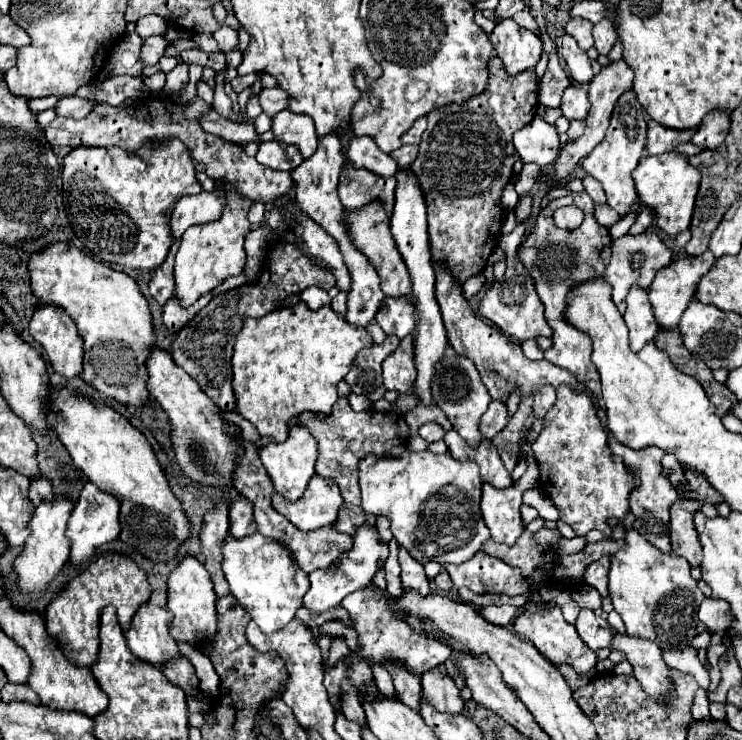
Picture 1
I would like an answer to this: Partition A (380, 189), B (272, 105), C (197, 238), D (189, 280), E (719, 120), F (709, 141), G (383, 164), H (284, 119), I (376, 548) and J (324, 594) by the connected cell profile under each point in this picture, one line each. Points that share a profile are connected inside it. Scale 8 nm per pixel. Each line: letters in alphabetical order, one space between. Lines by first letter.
A
B
C D
E F
G
H
I J

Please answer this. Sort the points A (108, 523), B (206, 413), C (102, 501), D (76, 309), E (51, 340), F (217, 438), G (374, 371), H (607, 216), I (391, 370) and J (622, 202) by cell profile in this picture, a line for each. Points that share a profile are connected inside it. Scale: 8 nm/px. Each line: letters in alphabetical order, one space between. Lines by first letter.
A C
B F
D
E
G
H
I
J

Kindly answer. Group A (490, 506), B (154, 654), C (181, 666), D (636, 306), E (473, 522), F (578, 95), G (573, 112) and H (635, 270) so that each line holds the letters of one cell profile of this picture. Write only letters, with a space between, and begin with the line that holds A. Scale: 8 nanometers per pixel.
A
B
C
D
E
F G
H

